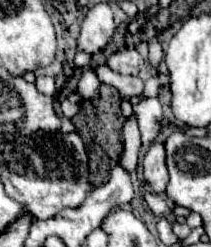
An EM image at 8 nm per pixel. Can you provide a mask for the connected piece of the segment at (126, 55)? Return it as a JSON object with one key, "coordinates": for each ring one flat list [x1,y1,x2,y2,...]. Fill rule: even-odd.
{"coordinates":[[121,48,119,52,115,52,107,58,107,66,119,74,137,76,143,64,145,64,145,60,141,58,141,54,135,48]]}

